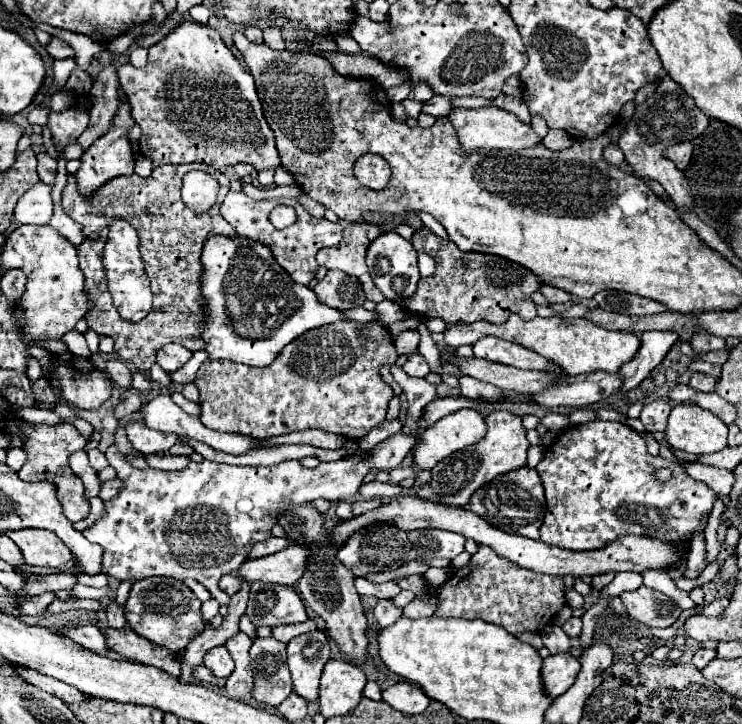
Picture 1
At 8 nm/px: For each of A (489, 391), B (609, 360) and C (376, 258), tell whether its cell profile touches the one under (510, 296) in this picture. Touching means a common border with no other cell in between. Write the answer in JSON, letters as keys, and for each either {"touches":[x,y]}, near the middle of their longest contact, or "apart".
{"A":"apart","B":{"touches":[495,323]},"C":{"touches":[414,292]}}

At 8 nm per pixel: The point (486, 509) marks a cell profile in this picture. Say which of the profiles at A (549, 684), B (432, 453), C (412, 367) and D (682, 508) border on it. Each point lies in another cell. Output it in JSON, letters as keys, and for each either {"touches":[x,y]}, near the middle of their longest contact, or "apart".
{"A":"apart","B":"apart","C":"apart","D":{"touches":[545,501]}}

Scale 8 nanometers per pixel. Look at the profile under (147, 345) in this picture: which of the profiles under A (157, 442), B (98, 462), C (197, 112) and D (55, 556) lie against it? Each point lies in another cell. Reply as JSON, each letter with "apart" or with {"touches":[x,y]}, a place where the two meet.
{"A":"apart","B":"apart","C":{"touches":[188,163]},"D":"apart"}

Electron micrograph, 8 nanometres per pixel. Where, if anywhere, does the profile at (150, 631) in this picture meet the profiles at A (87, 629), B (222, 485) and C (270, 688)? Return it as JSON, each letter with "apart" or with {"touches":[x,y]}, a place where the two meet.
{"A":"apart","B":{"touches":[159,576]},"C":"apart"}

